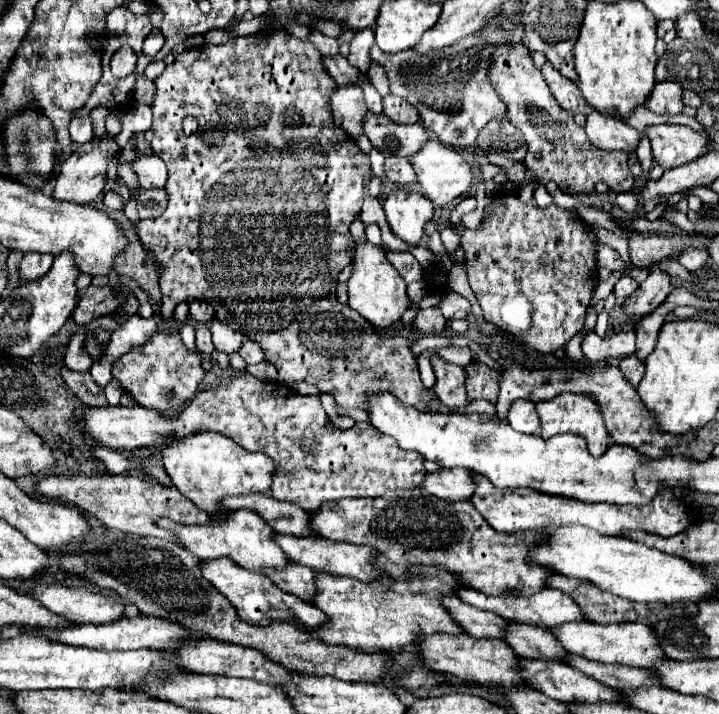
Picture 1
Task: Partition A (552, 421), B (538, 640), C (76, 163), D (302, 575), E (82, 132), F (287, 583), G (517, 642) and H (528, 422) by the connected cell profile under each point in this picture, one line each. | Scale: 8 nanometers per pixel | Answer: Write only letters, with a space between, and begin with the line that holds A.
A
B G
C
D F
E
H

